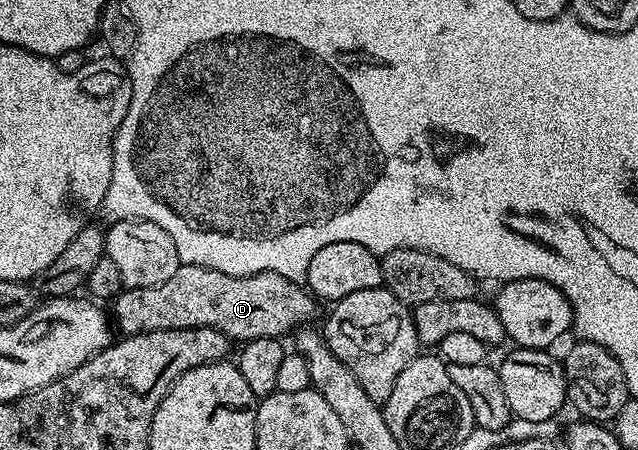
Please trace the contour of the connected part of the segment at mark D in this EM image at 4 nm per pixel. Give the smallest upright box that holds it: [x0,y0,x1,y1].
[112,263,316,341]

